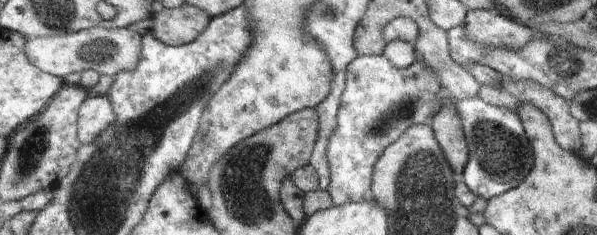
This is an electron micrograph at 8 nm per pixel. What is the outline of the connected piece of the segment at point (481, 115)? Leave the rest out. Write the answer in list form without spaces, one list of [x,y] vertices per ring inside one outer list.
[[[482,98],[453,100],[462,117],[463,131],[470,148],[470,161],[459,176],[472,193],[485,200],[502,195],[519,185],[534,165],[534,152],[517,113],[504,107],[486,105]]]

